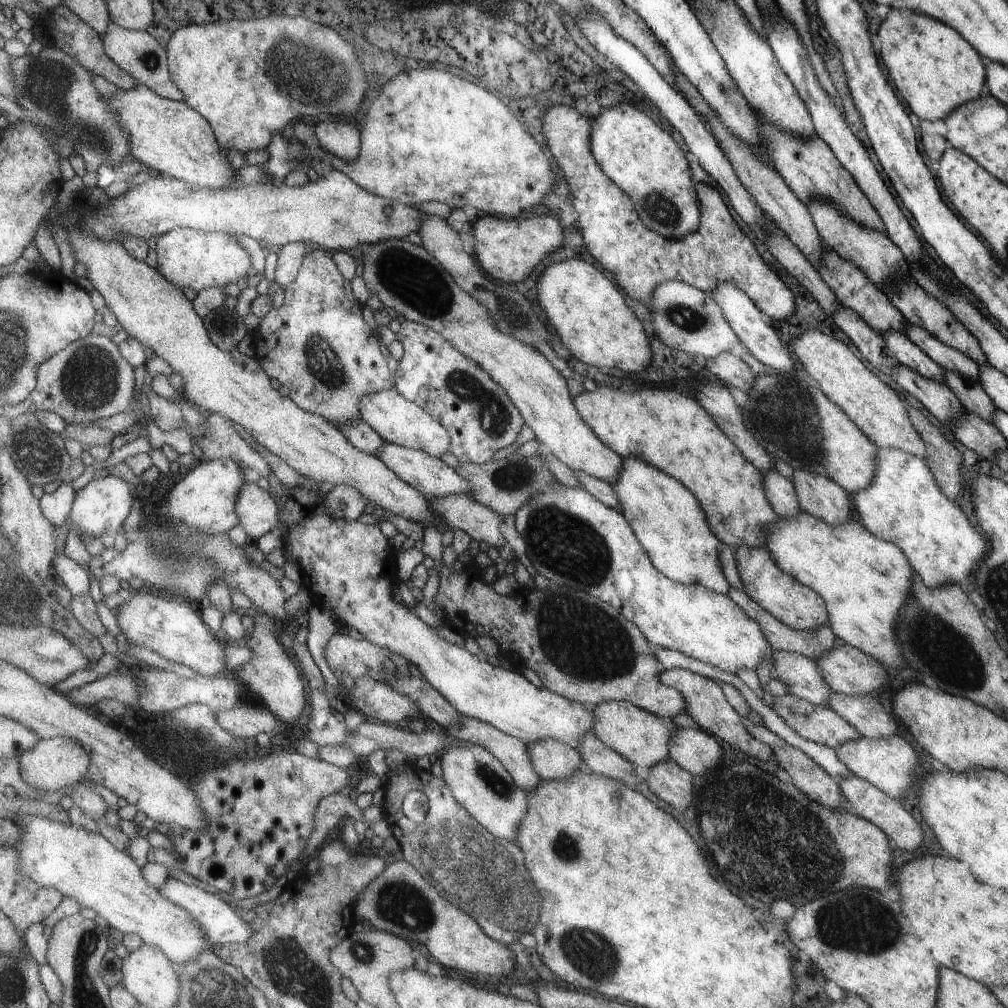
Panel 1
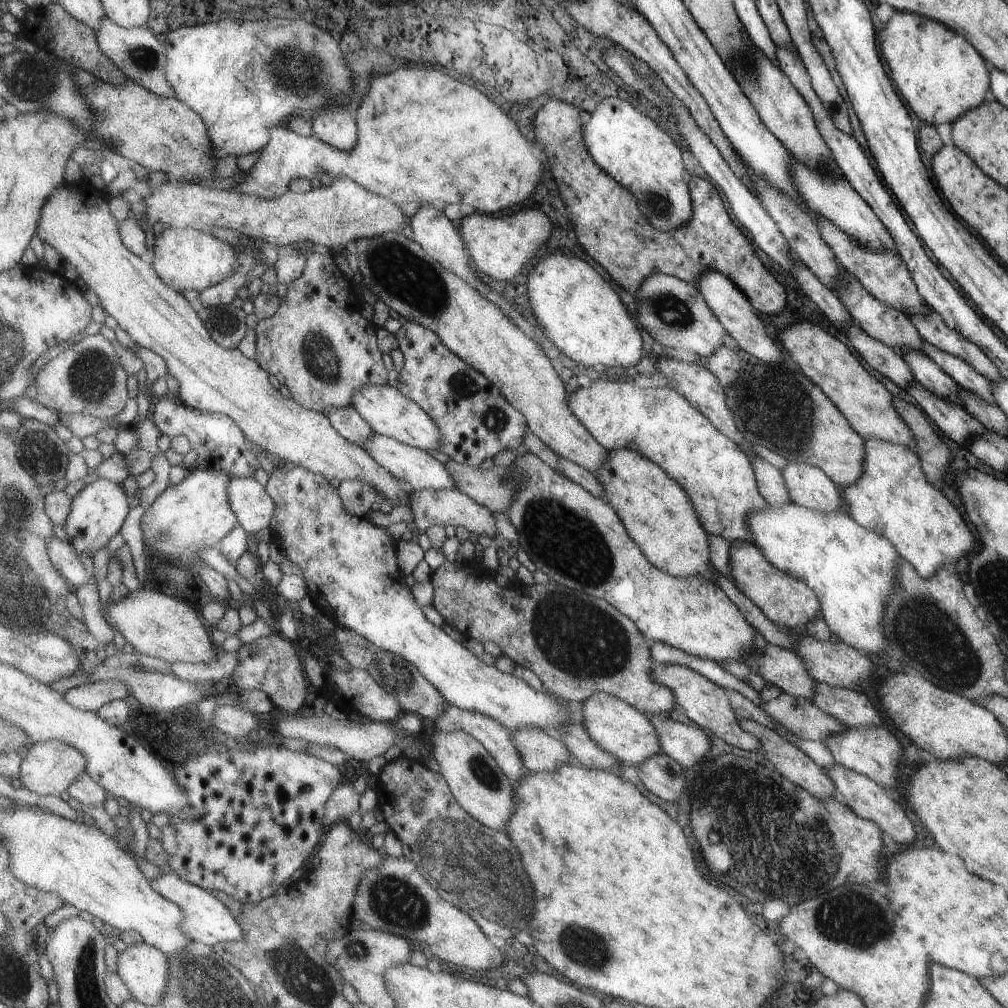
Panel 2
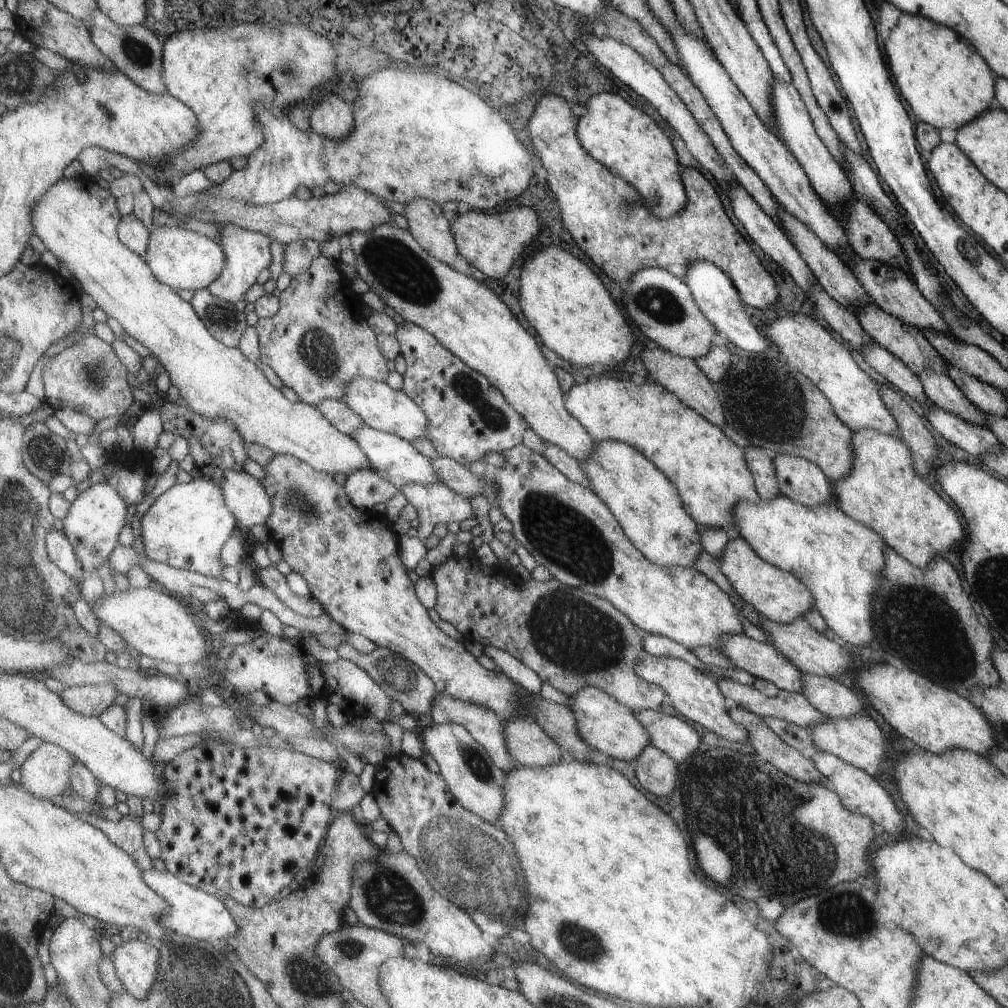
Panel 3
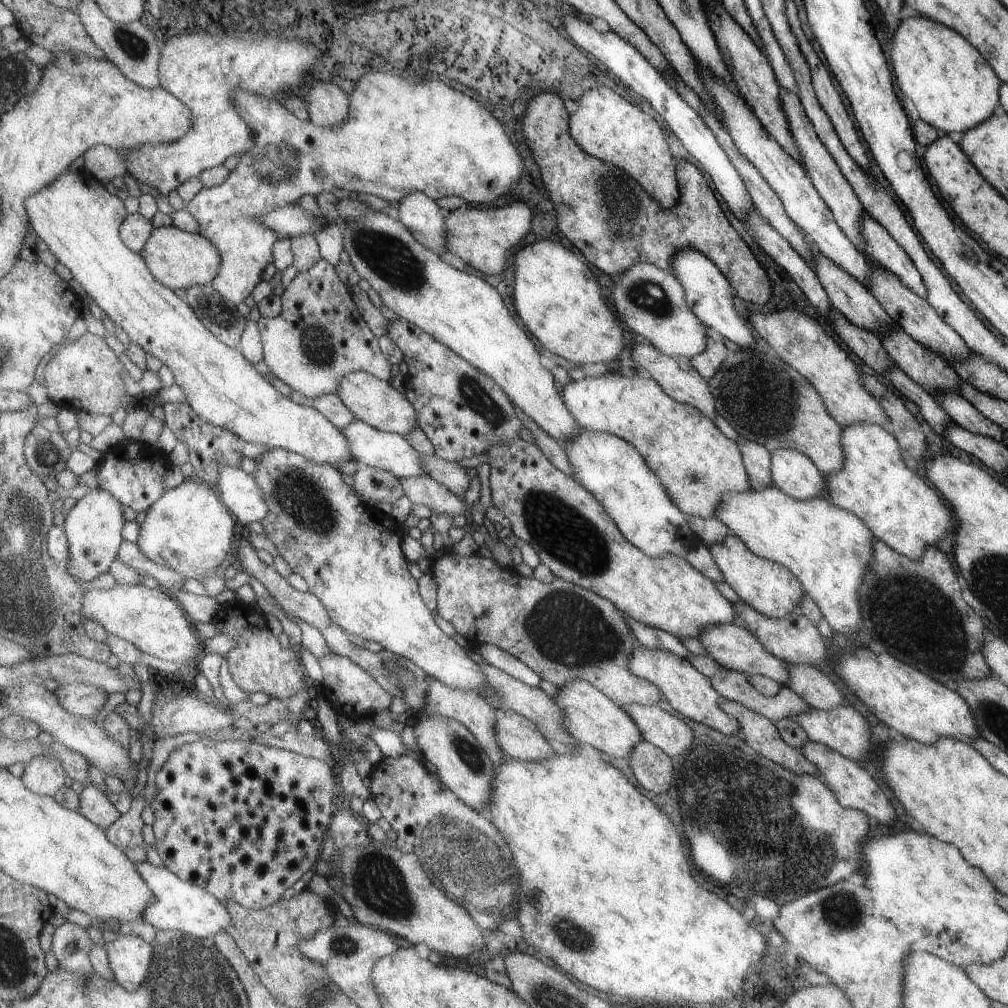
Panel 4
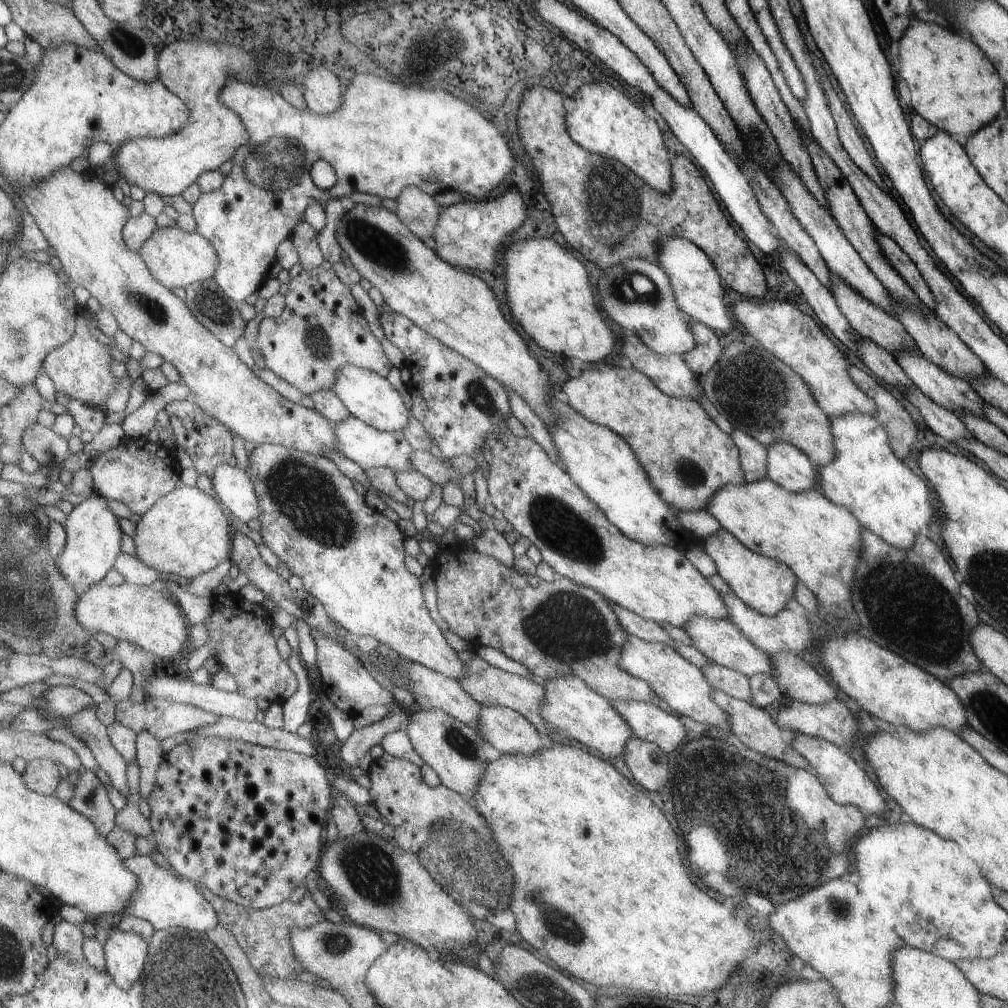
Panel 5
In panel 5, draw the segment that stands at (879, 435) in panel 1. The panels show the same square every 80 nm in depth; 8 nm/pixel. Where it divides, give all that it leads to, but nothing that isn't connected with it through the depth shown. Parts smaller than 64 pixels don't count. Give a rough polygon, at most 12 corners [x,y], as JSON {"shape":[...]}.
{"shape":[[787,301],[730,314],[830,418],[874,416],[845,356]]}

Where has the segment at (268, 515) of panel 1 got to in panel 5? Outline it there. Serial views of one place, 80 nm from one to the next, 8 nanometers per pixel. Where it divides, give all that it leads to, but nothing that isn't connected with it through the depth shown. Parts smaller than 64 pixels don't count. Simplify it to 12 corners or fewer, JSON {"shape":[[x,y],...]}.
{"shape":[[216,468],[214,488],[231,516],[259,519],[246,469]]}

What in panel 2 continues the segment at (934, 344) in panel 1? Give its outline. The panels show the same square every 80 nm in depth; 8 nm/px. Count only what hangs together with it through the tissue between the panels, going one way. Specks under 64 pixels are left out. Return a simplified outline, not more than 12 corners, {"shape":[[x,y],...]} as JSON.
{"shape":[[925,341],[920,350],[958,387],[995,404],[990,382]]}

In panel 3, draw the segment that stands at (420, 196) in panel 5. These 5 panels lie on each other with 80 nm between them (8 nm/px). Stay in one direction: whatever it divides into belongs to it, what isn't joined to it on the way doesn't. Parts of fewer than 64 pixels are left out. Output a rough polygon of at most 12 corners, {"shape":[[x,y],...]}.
{"shape":[[427,197],[403,216],[419,245],[457,268],[452,221]]}

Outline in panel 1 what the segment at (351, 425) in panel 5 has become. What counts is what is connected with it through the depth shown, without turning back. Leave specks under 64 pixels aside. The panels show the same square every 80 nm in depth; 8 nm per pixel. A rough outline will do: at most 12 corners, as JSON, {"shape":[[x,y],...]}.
{"shape":[[386,441],[381,460],[426,497],[470,496],[466,477],[421,449]]}

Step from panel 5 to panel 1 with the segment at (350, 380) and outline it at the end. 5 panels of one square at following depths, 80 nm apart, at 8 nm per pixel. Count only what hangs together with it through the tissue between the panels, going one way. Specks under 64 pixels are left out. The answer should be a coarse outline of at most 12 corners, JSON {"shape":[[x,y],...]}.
{"shape":[[395,386],[362,398],[386,441],[434,457],[450,452],[442,421]]}

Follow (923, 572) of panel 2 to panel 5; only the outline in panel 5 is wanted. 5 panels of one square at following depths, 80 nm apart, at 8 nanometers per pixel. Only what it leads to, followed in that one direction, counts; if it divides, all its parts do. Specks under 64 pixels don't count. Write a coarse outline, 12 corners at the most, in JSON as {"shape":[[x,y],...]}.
{"shape":[[867,413],[830,417],[819,490],[898,549],[933,516]]}

